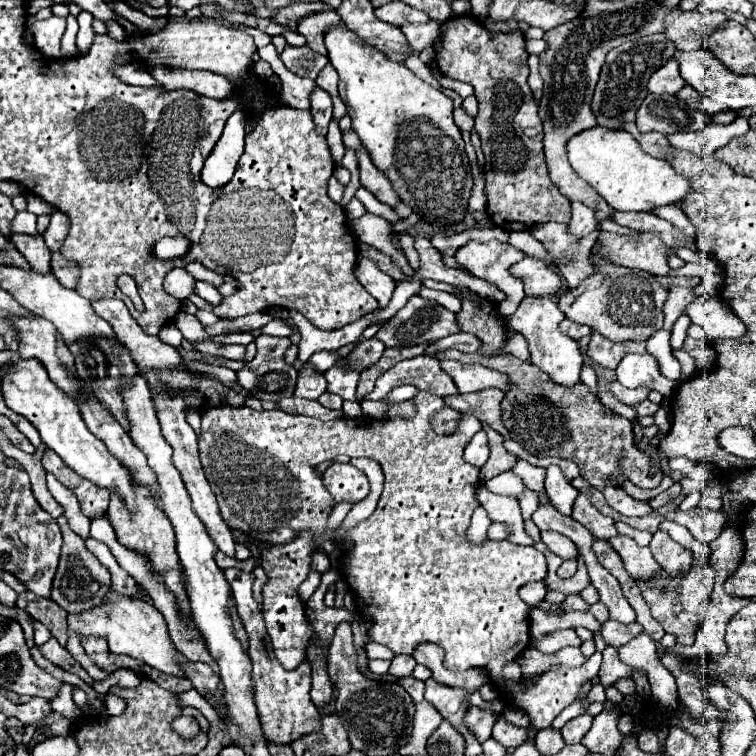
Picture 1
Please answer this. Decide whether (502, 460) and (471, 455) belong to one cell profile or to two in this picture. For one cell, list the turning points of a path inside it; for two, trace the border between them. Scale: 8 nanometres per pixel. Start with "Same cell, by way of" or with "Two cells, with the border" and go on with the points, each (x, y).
Two cells, with the border (480, 469), (485, 465), (485, 462), (487, 462), (490, 456), (488, 436), (486, 435), (486, 432), (482, 429)

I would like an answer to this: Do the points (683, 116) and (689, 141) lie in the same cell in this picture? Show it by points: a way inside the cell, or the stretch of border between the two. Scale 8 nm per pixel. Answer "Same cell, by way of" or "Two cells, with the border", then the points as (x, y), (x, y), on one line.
Two cells, with the border (667, 137), (669, 134), (677, 132), (700, 132), (708, 123)

